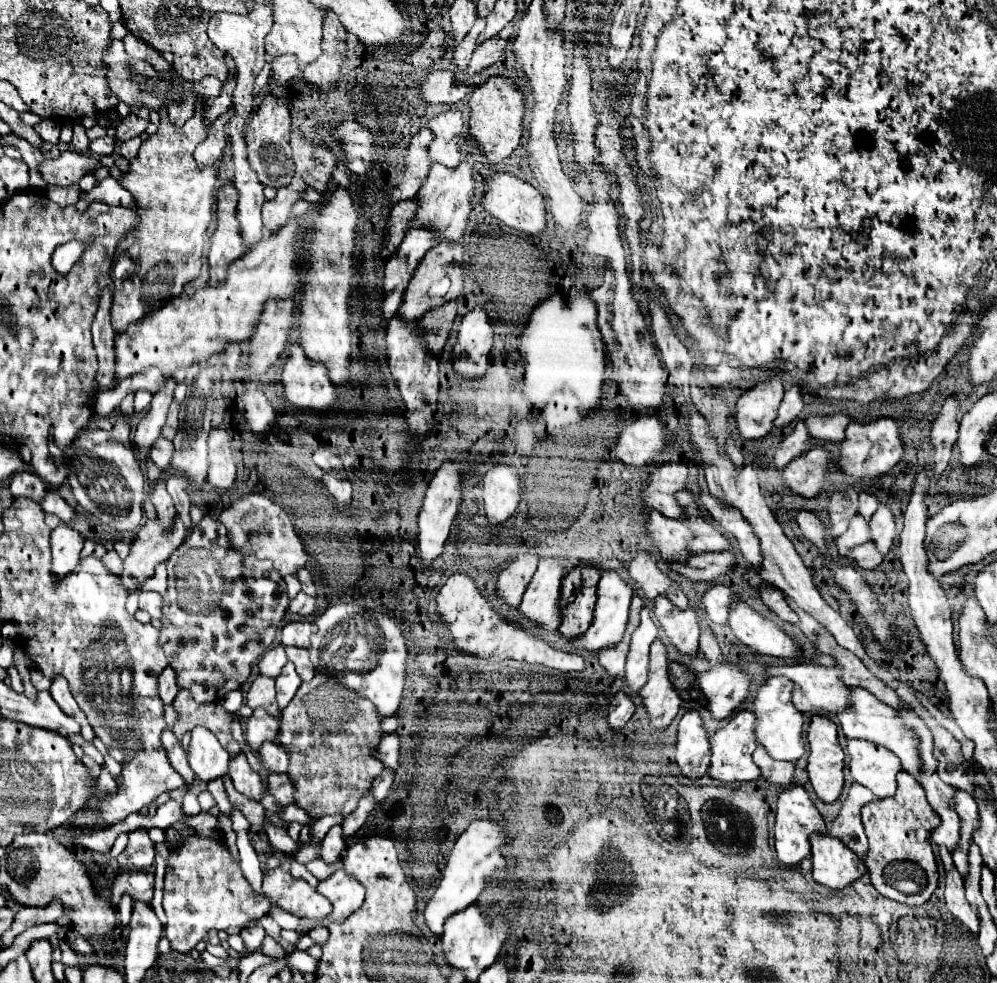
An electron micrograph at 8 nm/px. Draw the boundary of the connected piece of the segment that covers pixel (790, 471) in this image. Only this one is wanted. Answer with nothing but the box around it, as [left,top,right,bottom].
[782,445,828,497]

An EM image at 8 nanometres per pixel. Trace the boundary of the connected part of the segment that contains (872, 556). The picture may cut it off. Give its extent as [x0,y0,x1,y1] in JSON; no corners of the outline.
[844,543,884,569]

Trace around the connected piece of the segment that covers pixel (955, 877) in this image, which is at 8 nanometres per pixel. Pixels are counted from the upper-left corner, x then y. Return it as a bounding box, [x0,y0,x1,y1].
[940,847,978,933]

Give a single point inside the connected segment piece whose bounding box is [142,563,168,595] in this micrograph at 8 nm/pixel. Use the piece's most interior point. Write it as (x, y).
(158, 583)

